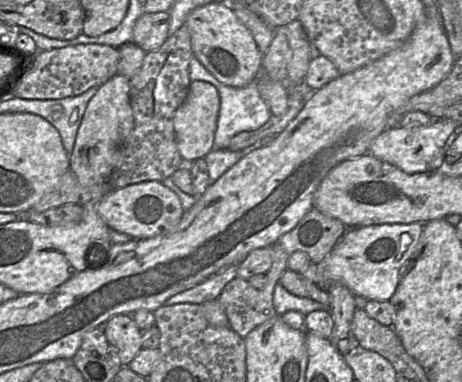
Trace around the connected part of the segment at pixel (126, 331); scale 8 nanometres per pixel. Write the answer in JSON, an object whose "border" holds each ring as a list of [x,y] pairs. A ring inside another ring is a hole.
{"border":[[[115,315],[104,323],[102,330],[111,352],[122,366],[127,366],[142,347],[141,329],[132,315]]]}

